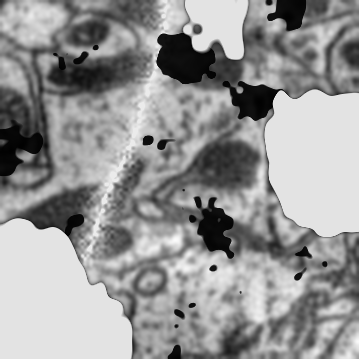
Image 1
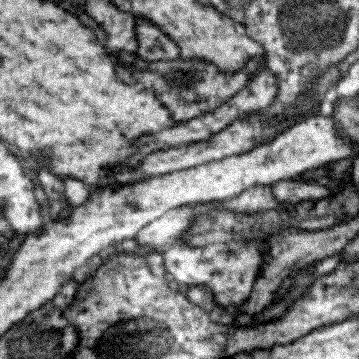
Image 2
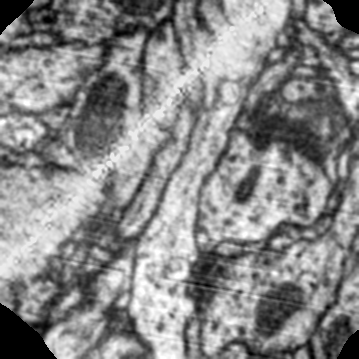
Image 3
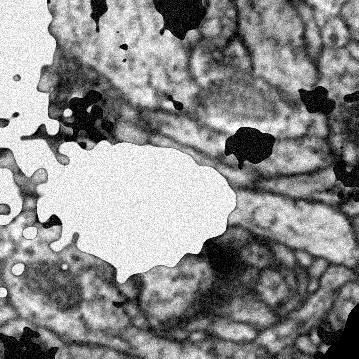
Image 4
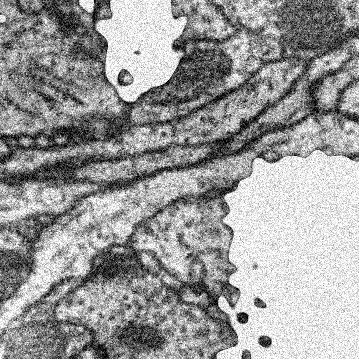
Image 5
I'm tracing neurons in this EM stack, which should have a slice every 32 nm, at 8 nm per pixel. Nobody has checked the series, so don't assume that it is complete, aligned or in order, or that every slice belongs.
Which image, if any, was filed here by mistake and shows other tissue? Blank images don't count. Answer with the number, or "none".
1

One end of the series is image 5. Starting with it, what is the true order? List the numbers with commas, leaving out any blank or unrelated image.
5, 3, 4, 2

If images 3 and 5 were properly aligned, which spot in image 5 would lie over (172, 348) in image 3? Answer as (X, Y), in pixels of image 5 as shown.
(39, 285)

